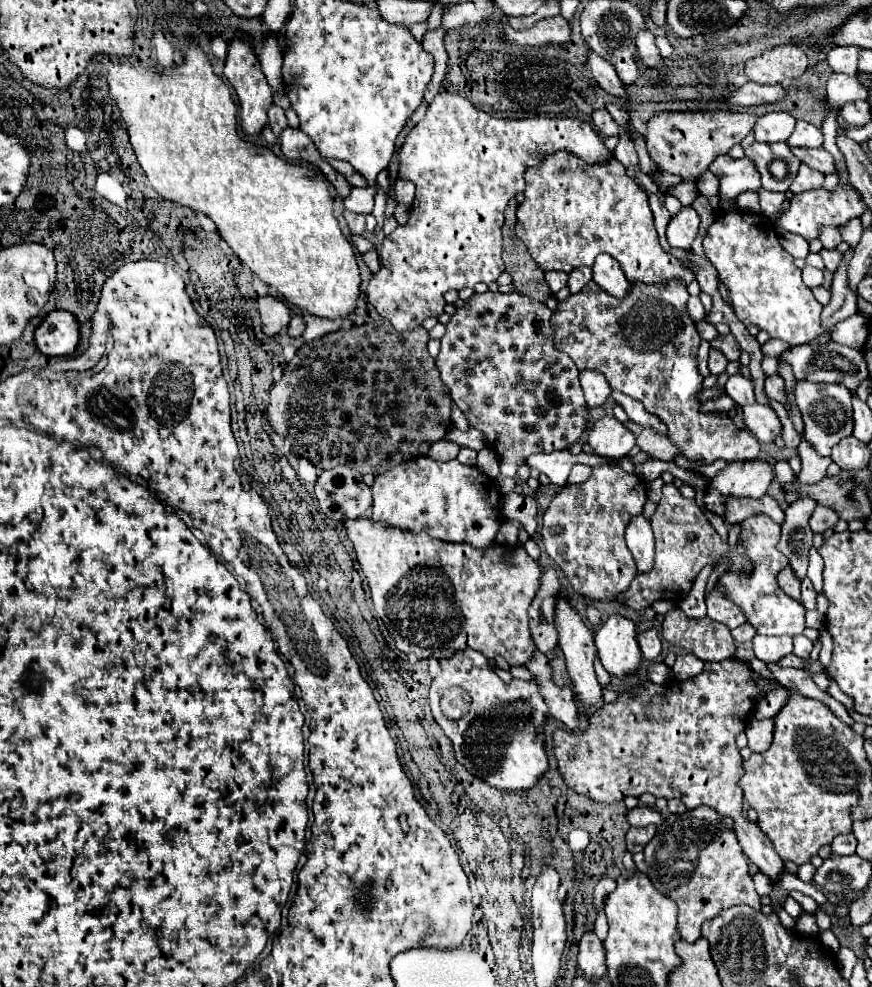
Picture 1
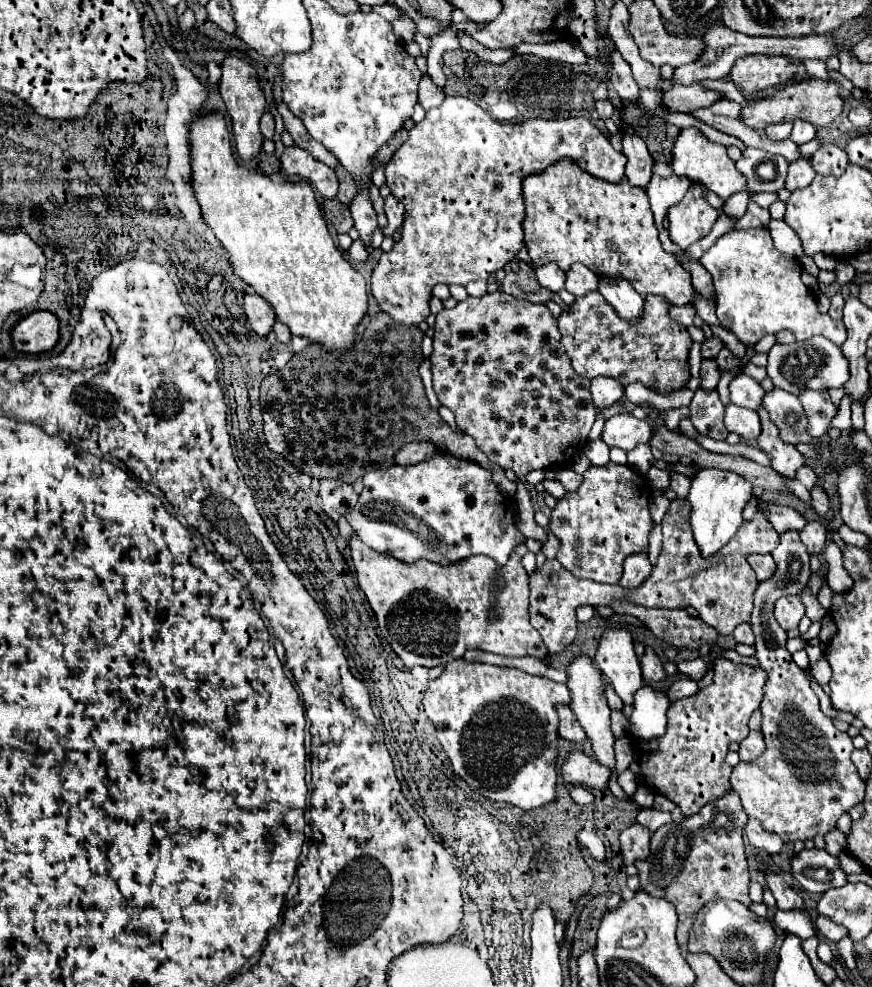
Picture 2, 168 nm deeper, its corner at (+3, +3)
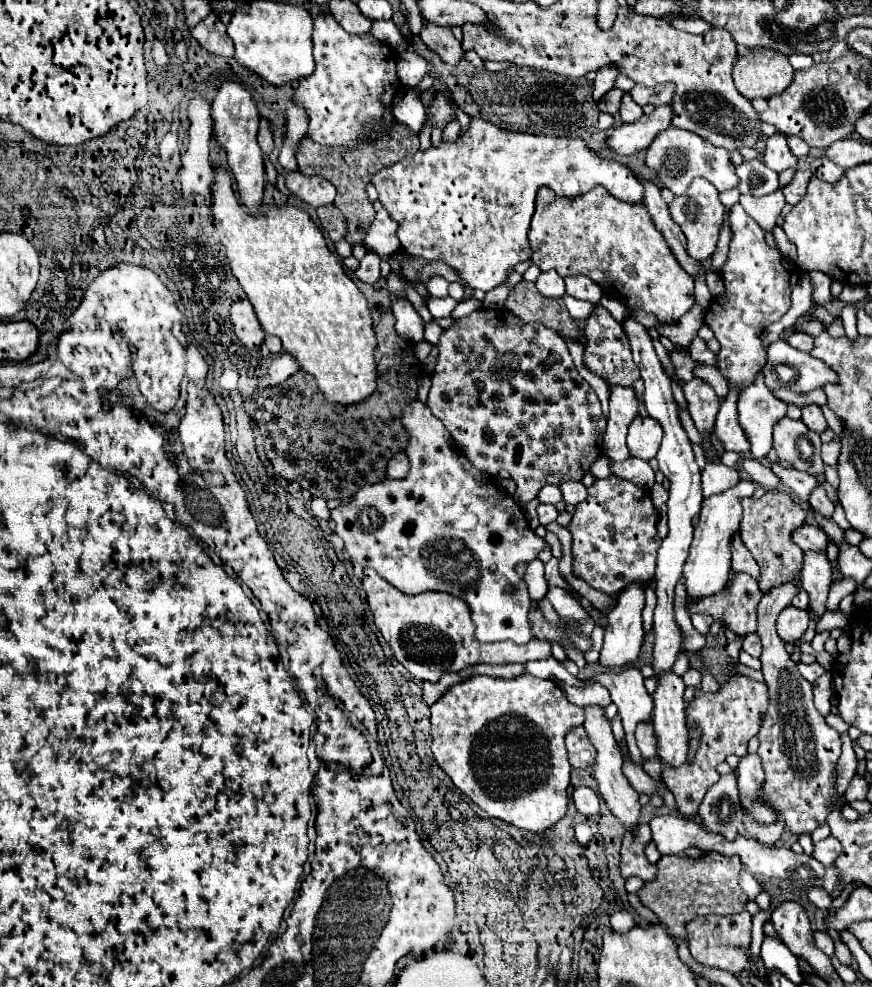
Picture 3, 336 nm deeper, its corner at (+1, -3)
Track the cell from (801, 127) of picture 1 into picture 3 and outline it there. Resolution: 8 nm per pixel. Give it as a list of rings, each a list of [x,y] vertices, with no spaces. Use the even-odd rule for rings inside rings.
[[[788,137],[788,147],[790,147],[790,151],[800,159],[800,157],[804,157],[804,155],[808,155],[808,151],[810,151],[810,147],[804,143],[804,139],[800,139],[800,137]]]

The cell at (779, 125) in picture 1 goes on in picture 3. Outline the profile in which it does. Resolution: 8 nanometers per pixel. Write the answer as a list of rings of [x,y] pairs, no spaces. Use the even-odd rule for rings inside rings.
[[[782,133],[772,135],[766,141],[766,151],[762,155],[762,161],[766,163],[766,167],[770,167],[776,173],[782,173],[786,169],[794,169],[798,163],[798,159],[794,155],[790,155],[786,135],[782,135]]]

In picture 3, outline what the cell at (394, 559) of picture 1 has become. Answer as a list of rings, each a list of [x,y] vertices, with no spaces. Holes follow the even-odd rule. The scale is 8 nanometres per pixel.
[[[372,569],[364,571],[362,587],[366,591],[366,601],[372,609],[372,617],[374,617],[378,631],[384,635],[386,643],[392,647],[398,663],[402,663],[416,679],[436,683],[444,673],[460,671],[468,665],[526,663],[532,659],[552,657],[552,647],[536,639],[532,639],[526,645],[516,645],[510,641],[480,643],[474,637],[474,623],[470,619],[468,605],[462,599],[452,597],[448,593],[428,591],[428,593],[410,597],[398,591],[396,587],[392,587],[386,579],[382,579]]]

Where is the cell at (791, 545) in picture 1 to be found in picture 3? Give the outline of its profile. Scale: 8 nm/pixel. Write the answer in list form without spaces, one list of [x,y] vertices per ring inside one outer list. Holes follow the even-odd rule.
[[[798,577],[786,585],[774,587],[768,595],[762,595],[758,605],[758,635],[762,639],[762,673],[768,685],[768,711],[762,721],[760,749],[766,781],[760,797],[768,801],[786,827],[794,833],[812,833],[818,825],[826,823],[830,813],[828,801],[836,797],[836,763],[840,757],[842,741],[838,731],[826,725],[812,701],[812,685],[800,675],[784,649],[784,641],[776,633],[776,619],[780,611],[790,605],[790,599],[798,591]]]

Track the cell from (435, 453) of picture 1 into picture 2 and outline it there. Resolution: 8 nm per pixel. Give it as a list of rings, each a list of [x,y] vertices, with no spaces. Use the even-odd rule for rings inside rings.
[[[408,443],[396,453],[394,459],[398,465],[414,465],[432,457],[436,451],[438,449],[432,443]]]

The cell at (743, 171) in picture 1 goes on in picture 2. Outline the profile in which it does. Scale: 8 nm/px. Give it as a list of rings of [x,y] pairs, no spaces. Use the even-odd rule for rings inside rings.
[[[688,127],[682,129],[672,151],[672,169],[676,175],[686,175],[692,181],[704,183],[710,191],[714,191],[722,201],[728,201],[736,191],[748,191],[746,177],[736,169],[734,161],[726,155],[726,147],[708,141],[698,129]]]

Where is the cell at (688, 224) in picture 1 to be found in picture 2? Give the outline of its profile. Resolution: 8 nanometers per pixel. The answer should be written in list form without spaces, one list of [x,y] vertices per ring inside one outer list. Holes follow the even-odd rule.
[[[692,185],[686,197],[668,209],[670,239],[680,249],[686,249],[700,237],[710,233],[718,215],[720,213],[704,201],[700,185]]]

